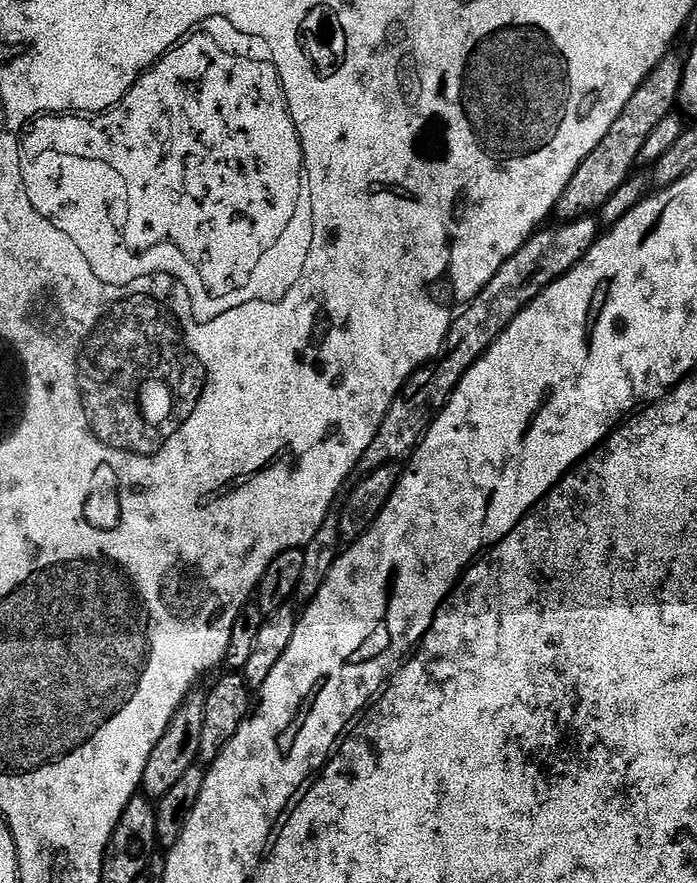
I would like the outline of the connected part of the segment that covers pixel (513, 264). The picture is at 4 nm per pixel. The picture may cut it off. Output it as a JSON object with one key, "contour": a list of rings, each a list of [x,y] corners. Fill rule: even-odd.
{"contour":[[[595,215],[565,220],[556,227],[560,228],[545,227],[533,232],[513,256],[498,266],[498,274],[486,282],[479,296],[453,320],[439,356],[408,379],[403,392],[390,406],[386,418],[382,418],[382,426],[378,426],[374,442],[370,442],[366,454],[362,454],[360,459],[358,468],[361,473],[378,470],[378,466],[383,464],[407,461],[428,433],[428,427],[448,405],[453,390],[462,382],[470,366],[477,364],[487,354],[491,344],[503,334],[506,326],[510,326],[510,322],[514,322],[514,318],[527,304],[534,302],[538,294],[545,292],[558,278],[578,266],[578,262],[586,258],[586,254],[602,235],[602,225]]]}

